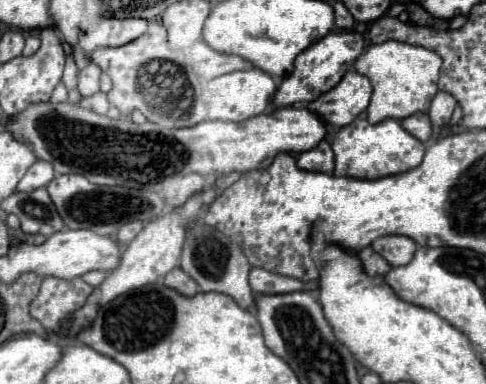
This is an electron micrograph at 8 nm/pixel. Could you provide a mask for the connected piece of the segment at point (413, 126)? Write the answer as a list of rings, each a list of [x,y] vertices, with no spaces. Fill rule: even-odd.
[[[421,112],[413,114],[405,120],[401,120],[401,124],[409,134],[413,134],[421,142],[427,142],[431,138],[431,122],[429,122],[427,114],[421,114]]]

